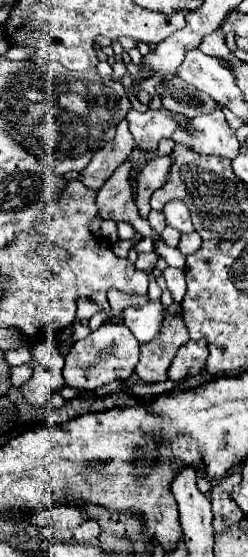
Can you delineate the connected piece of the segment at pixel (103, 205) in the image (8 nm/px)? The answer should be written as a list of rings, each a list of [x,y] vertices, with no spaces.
[[[129,162],[121,164],[109,176],[109,180],[97,190],[97,196],[95,196],[97,216],[101,216],[103,220],[111,220],[115,224],[127,222],[139,234],[151,236],[153,240],[157,240],[155,232],[151,230],[147,220],[143,220],[139,216],[137,208],[133,208],[133,190],[131,190],[131,184],[129,184],[129,170],[131,170]]]

